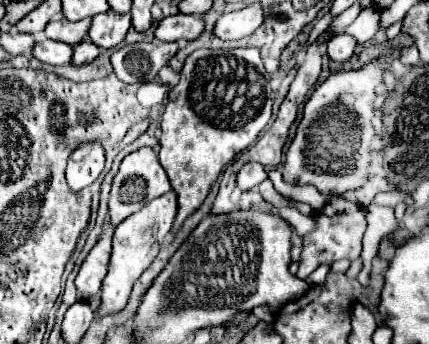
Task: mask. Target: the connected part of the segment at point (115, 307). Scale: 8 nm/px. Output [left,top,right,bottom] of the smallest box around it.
[96,189,178,317]

